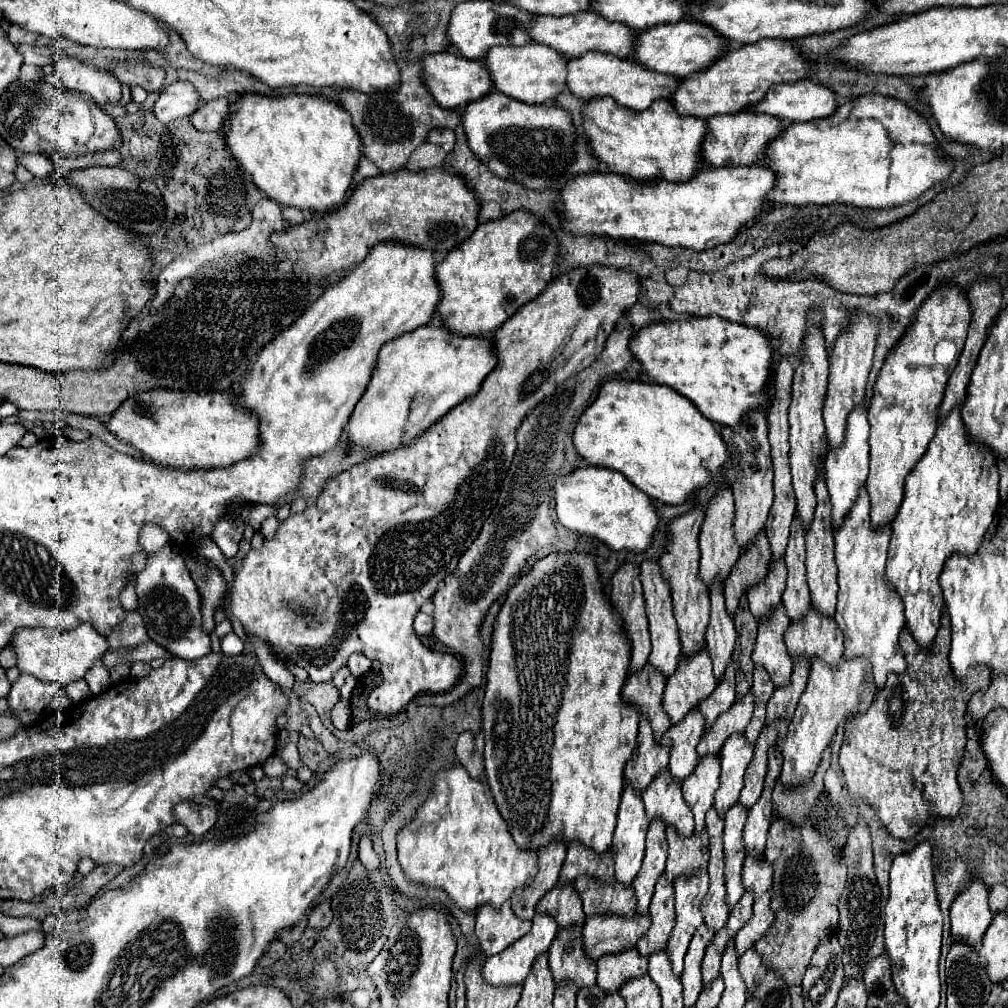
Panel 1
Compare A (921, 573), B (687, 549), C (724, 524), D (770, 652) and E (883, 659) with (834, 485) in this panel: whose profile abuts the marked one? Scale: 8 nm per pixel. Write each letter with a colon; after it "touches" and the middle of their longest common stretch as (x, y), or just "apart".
A: apart
B: apart
C: apart
D: apart
E: touches (851, 509)

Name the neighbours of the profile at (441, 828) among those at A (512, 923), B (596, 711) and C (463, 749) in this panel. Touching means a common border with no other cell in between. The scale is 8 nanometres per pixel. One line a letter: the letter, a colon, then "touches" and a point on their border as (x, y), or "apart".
A: touches (492, 907)
B: touches (504, 820)
C: touches (468, 772)

